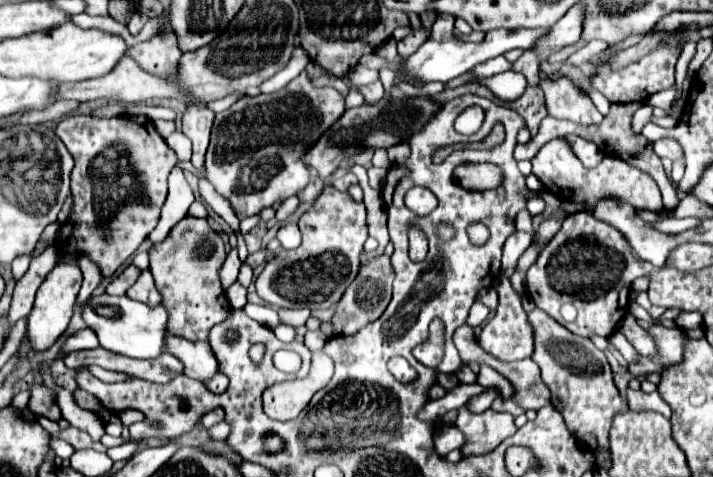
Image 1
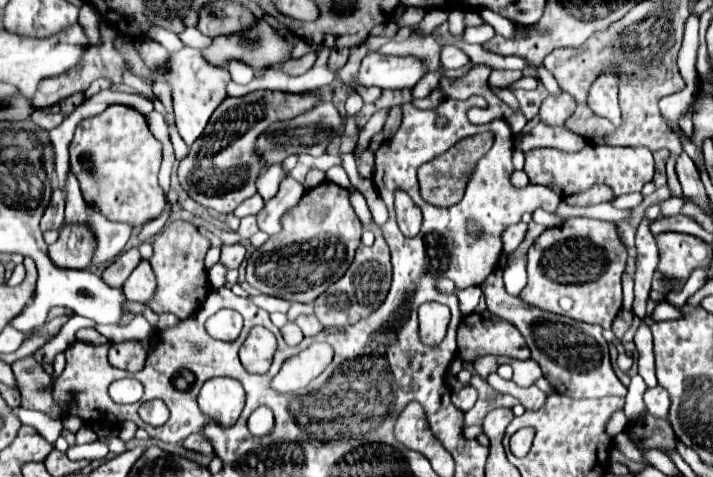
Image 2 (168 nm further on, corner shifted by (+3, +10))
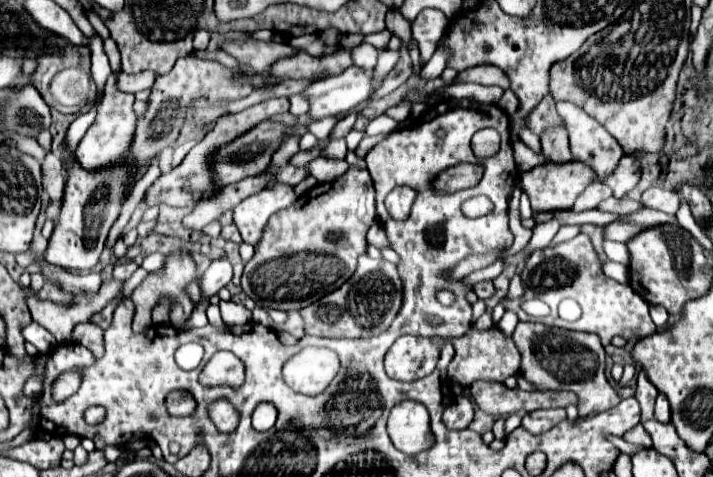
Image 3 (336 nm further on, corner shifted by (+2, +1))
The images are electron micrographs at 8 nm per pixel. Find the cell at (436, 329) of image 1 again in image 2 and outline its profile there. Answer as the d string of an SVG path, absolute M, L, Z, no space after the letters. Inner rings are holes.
M427 302L419 308L419 334L429 346L439 344L445 338L449 324L449 308L439 302Z

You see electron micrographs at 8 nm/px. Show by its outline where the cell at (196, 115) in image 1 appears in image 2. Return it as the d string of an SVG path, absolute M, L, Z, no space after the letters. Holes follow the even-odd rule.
M183 48L181 52L173 54L169 60L169 68L163 76L163 80L173 88L173 106L175 106L175 124L185 140L187 146L191 146L201 132L205 130L211 114L215 108L227 98L227 84L231 82L229 70L225 66L213 66L207 60L203 60L199 50Z

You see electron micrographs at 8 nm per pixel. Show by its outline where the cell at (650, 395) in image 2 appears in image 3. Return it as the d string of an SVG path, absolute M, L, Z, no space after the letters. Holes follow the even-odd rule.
M662 393L656 399L656 411L654 411L654 415L656 415L656 419L660 423L670 423L670 403L668 403L668 399Z

